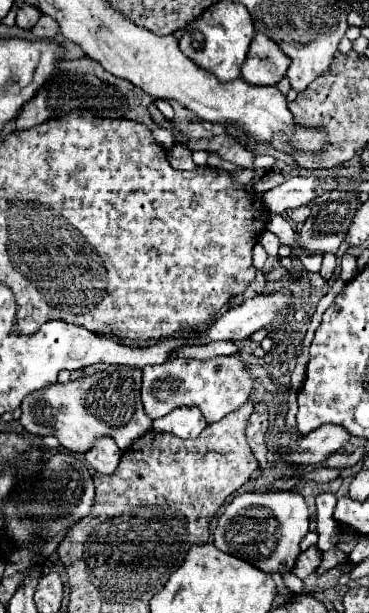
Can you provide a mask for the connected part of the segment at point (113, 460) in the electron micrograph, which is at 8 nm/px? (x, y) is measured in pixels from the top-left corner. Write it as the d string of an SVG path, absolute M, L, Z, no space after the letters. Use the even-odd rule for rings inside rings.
M100 439L90 453L86 453L86 461L102 475L112 475L120 463L122 451L116 449L116 443L112 439Z

